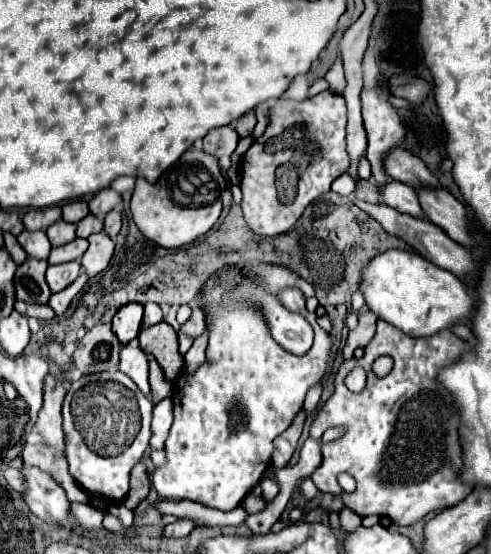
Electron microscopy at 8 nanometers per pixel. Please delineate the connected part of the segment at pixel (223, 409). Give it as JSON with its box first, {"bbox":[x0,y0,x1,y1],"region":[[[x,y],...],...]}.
{"bbox":[152,266,332,512],"region":[[[232,266],[218,270],[204,282],[204,286],[196,294],[196,300],[204,304],[204,312],[208,314],[206,316],[206,324],[208,324],[206,362],[192,376],[176,382],[174,386],[174,394],[172,394],[174,424],[164,448],[168,462],[166,466],[156,468],[152,474],[152,484],[156,486],[160,498],[192,500],[192,502],[200,502],[204,506],[224,510],[224,512],[234,510],[244,500],[244,496],[260,482],[264,470],[270,466],[270,460],[272,460],[272,452],[274,452],[272,440],[290,426],[292,418],[298,414],[298,410],[304,404],[306,392],[316,382],[322,382],[328,370],[328,358],[330,358],[330,346],[332,346],[330,334],[318,326],[316,314],[310,314],[306,310],[304,294],[298,288],[284,288],[276,294],[278,302],[290,312],[304,316],[312,324],[314,346],[304,356],[296,356],[280,348],[278,342],[268,332],[264,314],[256,310],[252,302],[230,298],[234,290],[238,290],[244,282],[250,280],[250,276],[244,274],[244,268],[240,270],[240,274],[236,274],[236,278],[226,278],[232,272],[234,272]]]}

